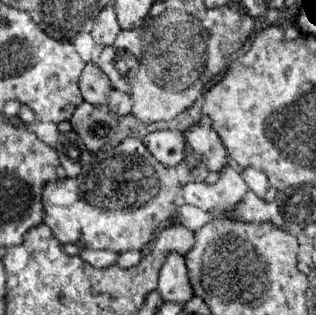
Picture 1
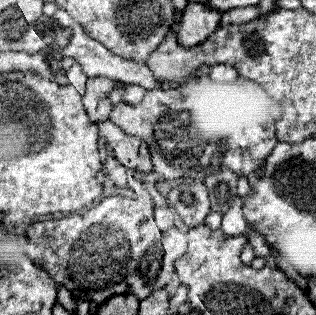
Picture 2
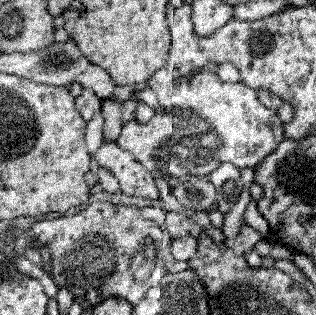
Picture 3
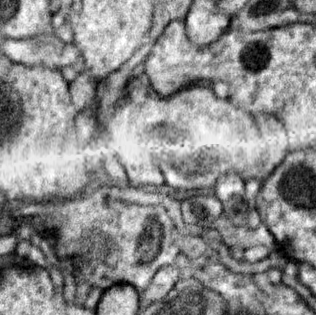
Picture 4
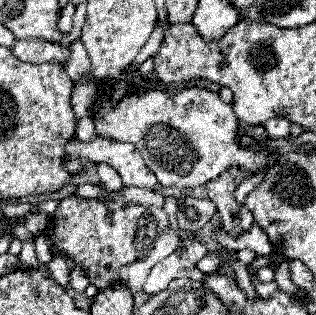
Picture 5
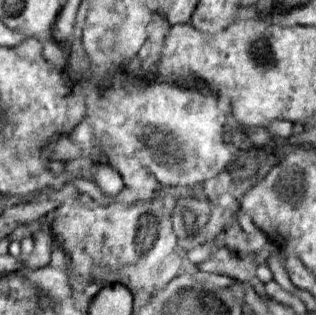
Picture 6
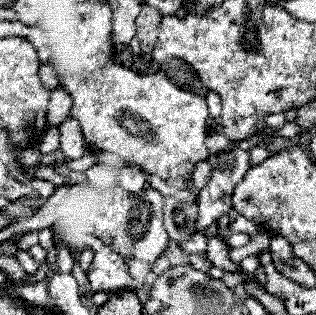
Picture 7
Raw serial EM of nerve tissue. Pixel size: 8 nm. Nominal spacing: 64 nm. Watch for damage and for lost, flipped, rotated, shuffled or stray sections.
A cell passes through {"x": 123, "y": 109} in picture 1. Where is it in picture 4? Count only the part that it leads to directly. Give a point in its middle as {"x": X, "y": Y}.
{"x": 192, "y": 246}

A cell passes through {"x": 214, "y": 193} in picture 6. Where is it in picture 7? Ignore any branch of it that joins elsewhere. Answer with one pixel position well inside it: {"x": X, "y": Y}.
{"x": 200, "y": 176}

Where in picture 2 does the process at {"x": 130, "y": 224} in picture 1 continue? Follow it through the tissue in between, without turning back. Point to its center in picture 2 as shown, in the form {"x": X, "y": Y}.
{"x": 192, "y": 131}

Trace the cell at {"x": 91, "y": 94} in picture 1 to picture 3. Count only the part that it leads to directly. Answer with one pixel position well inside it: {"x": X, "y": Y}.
{"x": 184, "y": 248}

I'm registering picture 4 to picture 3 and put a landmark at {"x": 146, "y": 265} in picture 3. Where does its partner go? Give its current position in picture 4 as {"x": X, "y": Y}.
{"x": 152, "y": 250}

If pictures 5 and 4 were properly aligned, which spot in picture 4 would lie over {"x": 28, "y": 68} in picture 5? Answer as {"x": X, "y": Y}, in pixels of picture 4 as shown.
{"x": 22, "y": 68}

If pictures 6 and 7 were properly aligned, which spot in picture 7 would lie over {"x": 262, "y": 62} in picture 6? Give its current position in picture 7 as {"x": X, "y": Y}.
{"x": 253, "y": 54}

